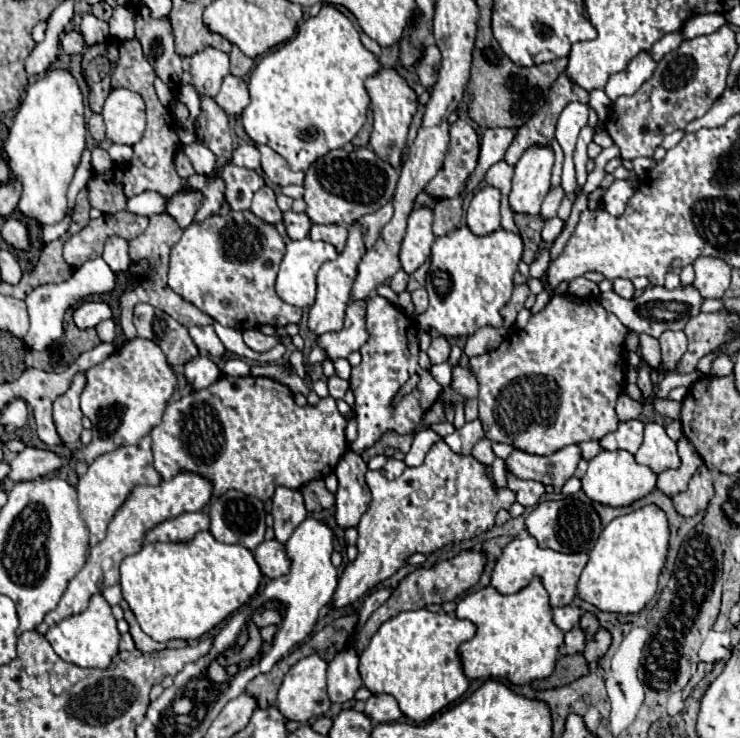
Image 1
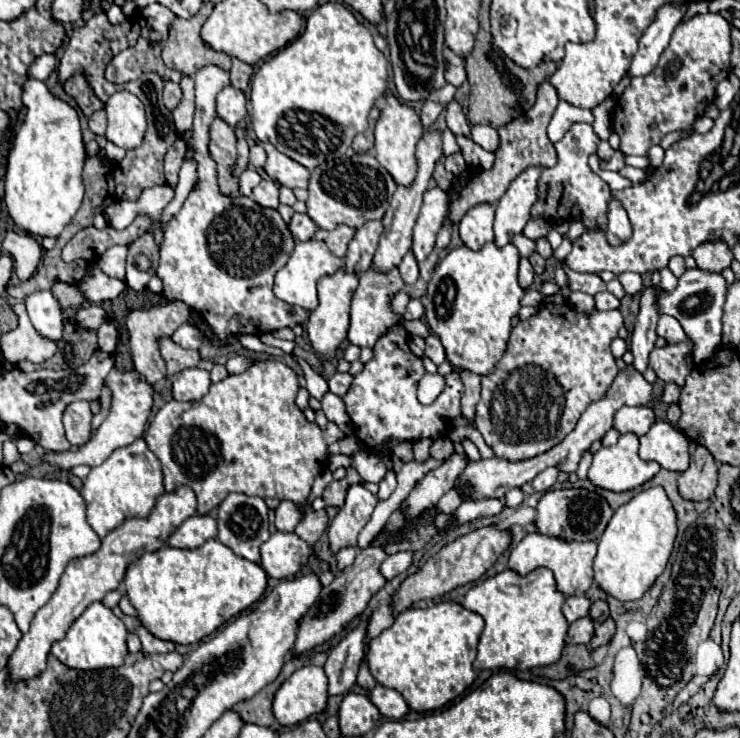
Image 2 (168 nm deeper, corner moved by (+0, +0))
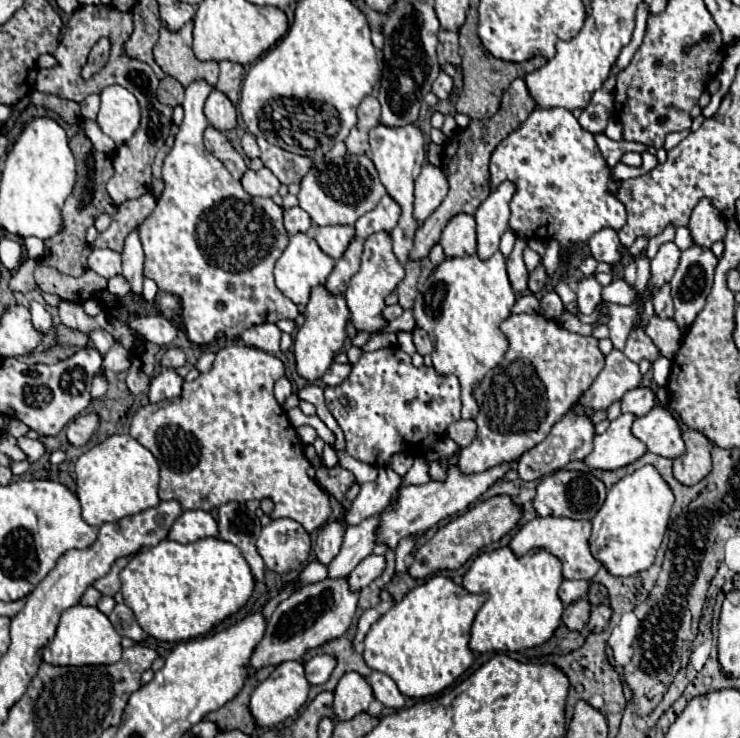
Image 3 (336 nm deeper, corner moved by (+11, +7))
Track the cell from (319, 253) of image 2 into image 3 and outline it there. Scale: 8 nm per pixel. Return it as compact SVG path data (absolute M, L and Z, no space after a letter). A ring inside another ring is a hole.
M295 234L289 238L289 246L285 248L285 252L281 254L281 258L275 264L275 284L297 306L305 306L309 302L311 288L317 284L325 284L329 272L333 270L333 264L335 264L335 260L331 256L327 256L313 238L309 238L307 234Z

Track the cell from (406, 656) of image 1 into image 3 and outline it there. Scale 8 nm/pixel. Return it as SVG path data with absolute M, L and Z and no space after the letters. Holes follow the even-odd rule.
M433 576L425 584L413 588L403 600L395 602L367 632L363 640L363 658L371 670L383 672L395 680L401 694L407 698L427 698L443 692L451 686L475 660L475 654L469 650L469 632L481 600L475 594L465 592L453 580L445 576Z

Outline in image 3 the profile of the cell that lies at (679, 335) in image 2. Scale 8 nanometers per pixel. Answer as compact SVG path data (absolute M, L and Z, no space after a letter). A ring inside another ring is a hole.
M663 284L659 288L659 292L653 298L653 306L655 306L655 316L659 316L663 320L673 318L673 302L669 296L669 284Z

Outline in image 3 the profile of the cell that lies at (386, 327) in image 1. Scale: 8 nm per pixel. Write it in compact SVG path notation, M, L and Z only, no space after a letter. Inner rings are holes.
M383 348L365 352L353 366L349 378L339 386L325 388L325 402L333 418L341 426L347 442L347 452L367 464L383 468L391 454L405 452L411 456L425 456L437 440L443 438L445 428L461 418L461 384L453 374L439 374L435 368L415 368L411 356L401 348Z

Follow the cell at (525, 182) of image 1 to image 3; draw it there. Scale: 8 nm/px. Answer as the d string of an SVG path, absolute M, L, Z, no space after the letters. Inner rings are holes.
M505 180L477 208L477 254L481 256L481 260L487 260L489 256L493 256L493 252L499 250L499 238L509 226L509 202L515 192L515 184Z

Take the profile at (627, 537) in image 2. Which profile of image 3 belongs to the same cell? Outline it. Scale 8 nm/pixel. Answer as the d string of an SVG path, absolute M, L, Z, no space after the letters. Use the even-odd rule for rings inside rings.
M643 466L633 474L621 478L609 492L607 500L597 512L589 548L597 562L611 576L633 576L647 570L665 536L669 514L673 508L673 492L653 466Z

